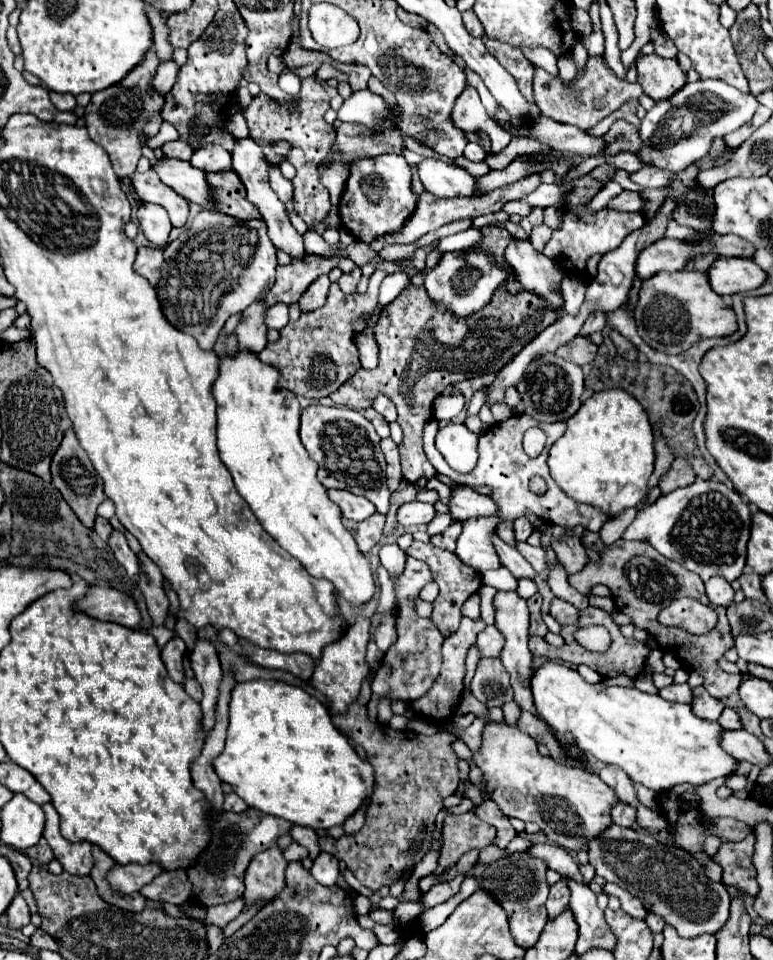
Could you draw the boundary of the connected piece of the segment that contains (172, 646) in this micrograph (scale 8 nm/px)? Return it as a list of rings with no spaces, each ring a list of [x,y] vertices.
[[[173,637],[163,649],[161,649],[161,657],[163,663],[169,671],[169,675],[177,681],[183,683],[185,681],[185,671],[183,671],[183,653],[185,653],[185,643],[179,637]]]

